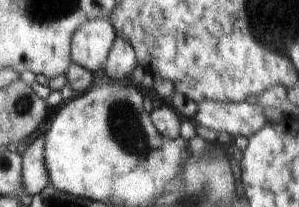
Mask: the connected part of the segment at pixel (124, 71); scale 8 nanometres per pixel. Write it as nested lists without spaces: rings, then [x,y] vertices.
[[[117,36],[103,66],[107,76],[126,82],[133,74],[135,66],[137,66],[137,62],[133,47],[123,36]]]

